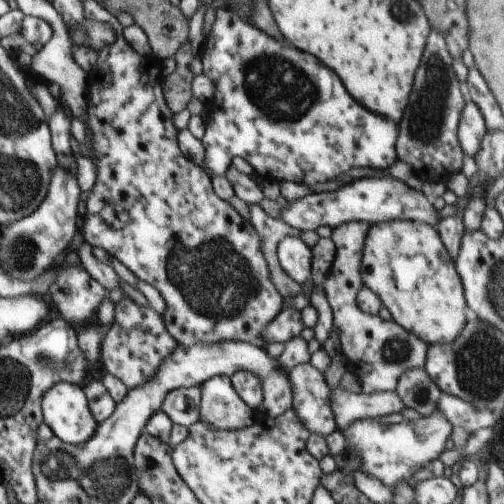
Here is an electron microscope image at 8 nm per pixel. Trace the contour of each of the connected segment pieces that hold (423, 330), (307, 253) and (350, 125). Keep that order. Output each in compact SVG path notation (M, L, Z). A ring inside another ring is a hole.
M408 219L370 225L361 260L364 286L375 292L394 321L430 345L452 342L467 322L463 284L436 226Z
M283 237L277 246L277 257L284 272L304 285L311 278L311 248L300 237Z
M228 6L217 8L215 20L210 28L209 34L205 38L203 51L200 58L203 61L203 68L206 76L216 83L216 91L214 97L206 107L206 111L210 112L211 122L206 123L206 133L201 139L205 148L205 166L207 166L214 174L224 175L228 167L231 165L234 156L241 156L252 165L254 172L264 179L276 181L292 181L295 183L312 186L316 182L326 182L334 180L340 174L348 172L350 168L378 168L388 170L392 164L398 160L395 144L398 136L398 125L390 119L384 118L382 115L369 111L366 107L358 104L352 98L351 94L346 92L346 88L342 86L340 78L326 66L322 66L322 62L318 62L318 58L314 58L312 54L298 50L294 46L283 45L275 38L267 35L263 30L260 30L256 25L246 21L240 14L231 10Z

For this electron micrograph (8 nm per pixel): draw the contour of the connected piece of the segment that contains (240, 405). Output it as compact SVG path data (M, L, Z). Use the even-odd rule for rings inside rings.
M216 375L204 381L201 390L200 416L206 426L225 431L245 429L254 423L254 410L238 396L231 377Z

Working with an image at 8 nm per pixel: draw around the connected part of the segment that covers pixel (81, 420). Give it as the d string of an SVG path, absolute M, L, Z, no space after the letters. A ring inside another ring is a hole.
M82 384L54 385L44 396L42 410L45 410L47 425L62 442L82 444L97 432L98 422Z

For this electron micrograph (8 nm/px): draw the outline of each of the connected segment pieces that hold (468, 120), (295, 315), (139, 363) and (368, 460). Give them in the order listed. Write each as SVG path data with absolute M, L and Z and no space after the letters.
M474 102L466 104L461 114L457 132L464 155L475 158L487 129L485 118L482 116L478 105Z
M284 307L263 330L265 344L285 343L297 337L305 327L300 312L296 308Z
M124 294L116 304L114 321L105 336L101 363L106 372L122 380L129 389L133 389L153 379L165 358L172 355L178 346L176 340L170 336L163 315L141 298L132 299Z
M436 410L430 416L417 416L413 420L403 420L395 425L381 425L376 420L360 419L342 432L347 444L345 454L349 458L358 455L363 460L361 469L379 478L392 490L397 482L410 480L419 468L439 458L452 430L453 426L444 413Z

